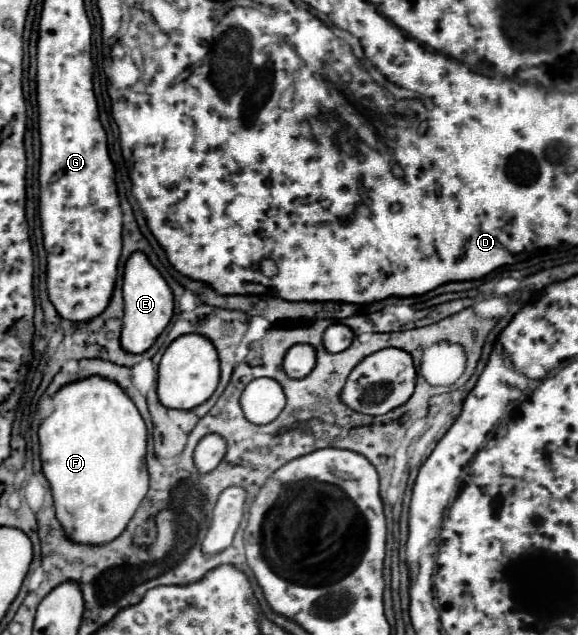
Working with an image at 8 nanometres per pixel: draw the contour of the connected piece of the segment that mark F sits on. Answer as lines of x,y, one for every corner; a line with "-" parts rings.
103,376
65,384
53,404
53,414
39,426
39,444
57,518
77,544
107,544
127,528
147,494
145,422
125,390

